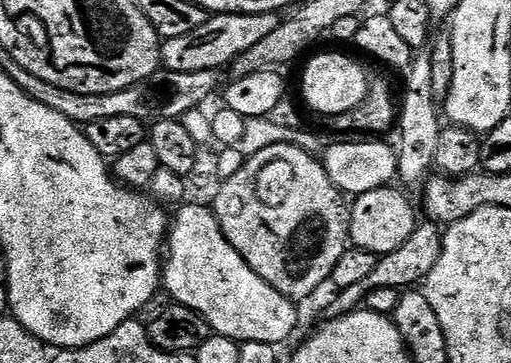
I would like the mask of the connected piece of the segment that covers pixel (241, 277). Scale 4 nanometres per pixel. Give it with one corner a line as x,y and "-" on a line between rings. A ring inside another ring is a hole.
183,204
173,214
173,221
169,226
169,249
165,254
165,265
161,286
164,291
172,294
174,301
185,308
193,308
200,316
211,325
212,331
218,337
232,338
234,342
244,343
249,341
269,342
280,344
295,330
299,322
299,310
294,301
277,292
268,282
261,280
253,268
229,244
223,235
223,229
215,219
215,211
210,205
187,206

